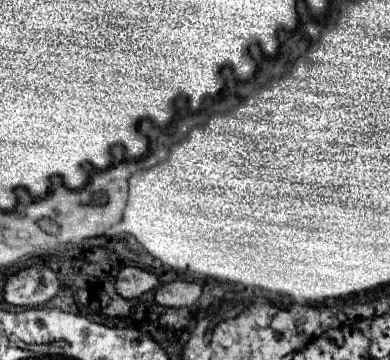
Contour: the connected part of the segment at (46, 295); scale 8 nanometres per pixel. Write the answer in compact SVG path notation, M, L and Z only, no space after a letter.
M33 265L9 275L3 297L11 305L35 307L51 301L59 291L57 275L45 265Z

